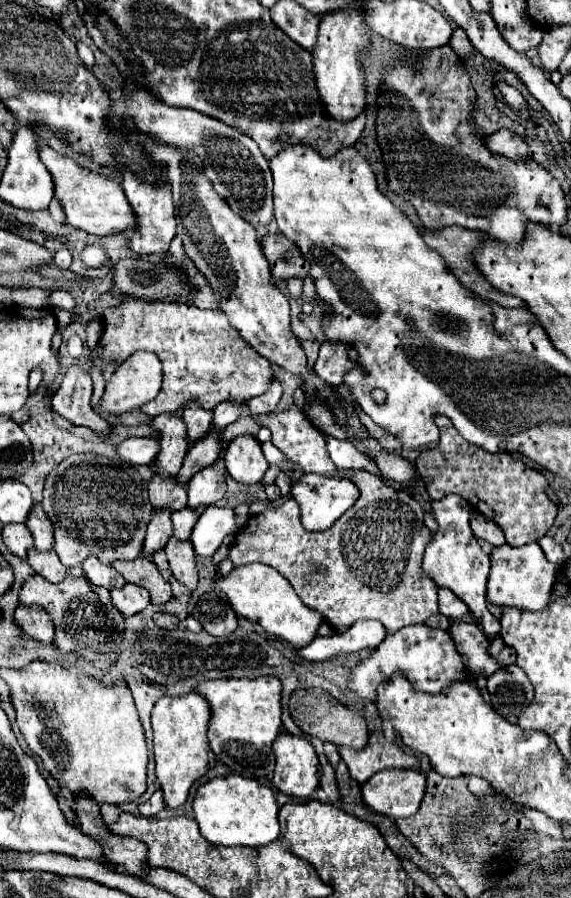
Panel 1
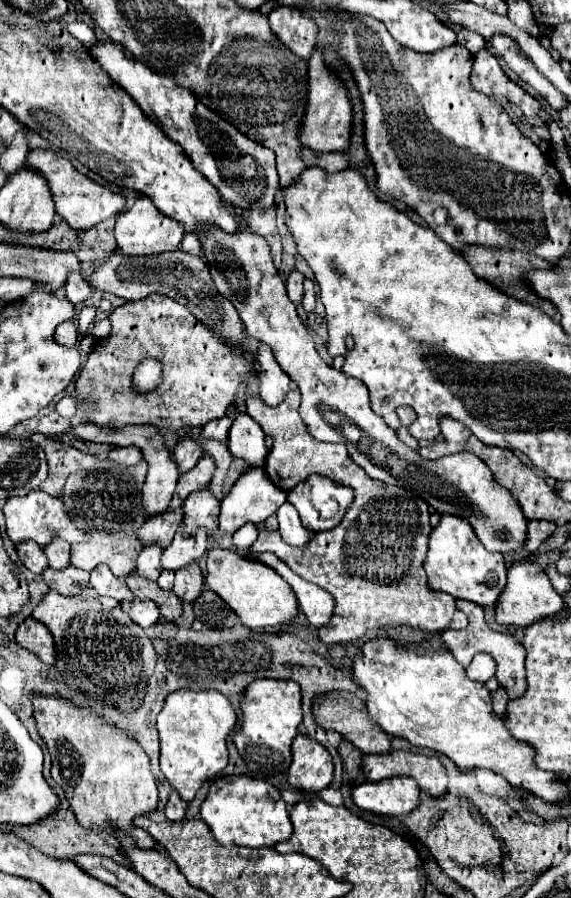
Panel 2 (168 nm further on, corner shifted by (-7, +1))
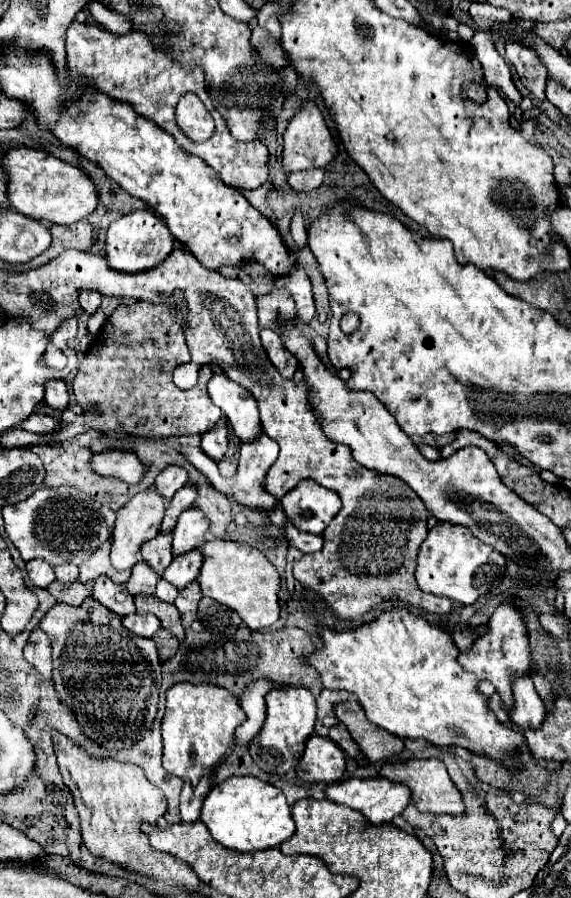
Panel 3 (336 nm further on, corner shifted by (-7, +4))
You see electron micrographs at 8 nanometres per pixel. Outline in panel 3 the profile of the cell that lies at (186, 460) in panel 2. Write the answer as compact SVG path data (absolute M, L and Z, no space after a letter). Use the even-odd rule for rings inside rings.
M169 465L165 467L157 479L155 479L155 485L159 489L159 493L165 497L165 499L171 499L175 495L177 489L181 489L183 485L187 483L187 473L183 467L179 465Z

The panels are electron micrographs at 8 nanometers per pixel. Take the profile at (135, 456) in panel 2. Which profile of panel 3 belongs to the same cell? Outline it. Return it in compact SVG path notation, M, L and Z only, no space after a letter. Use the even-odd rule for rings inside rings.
M109 449L97 453L91 465L93 471L97 471L99 475L111 475L125 483L139 483L145 473L145 467L137 459L137 455L133 451L123 451L123 449Z

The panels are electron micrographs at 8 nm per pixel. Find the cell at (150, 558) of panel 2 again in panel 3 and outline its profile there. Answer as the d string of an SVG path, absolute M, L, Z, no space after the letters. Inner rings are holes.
M141 559L133 567L133 573L131 573L131 577L129 577L125 587L127 587L127 591L131 595L137 595L137 593L155 593L155 585L157 585L159 579L161 577L155 573L155 569Z

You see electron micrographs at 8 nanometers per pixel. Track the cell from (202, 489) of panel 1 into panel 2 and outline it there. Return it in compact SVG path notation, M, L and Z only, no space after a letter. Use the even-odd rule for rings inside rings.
M203 488L201 492L193 492L185 504L183 504L183 534L195 536L199 528L205 528L209 534L217 530L217 518L219 518L219 502L209 496L209 490Z

